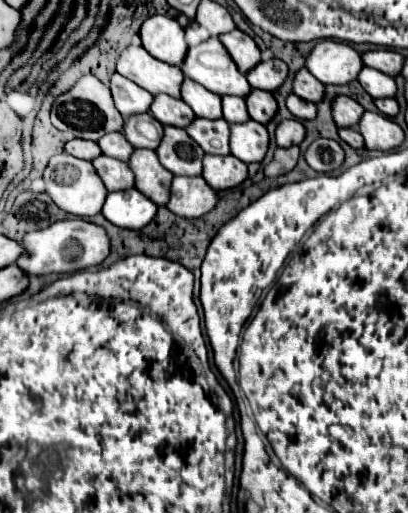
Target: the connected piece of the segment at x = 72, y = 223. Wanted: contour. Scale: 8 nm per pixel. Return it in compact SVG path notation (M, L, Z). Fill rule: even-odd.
M63 219L63 221L51 223L47 229L29 231L23 237L21 245L23 245L23 255L17 259L17 265L31 275L75 273L79 269L101 263L109 255L109 239L105 229L83 219ZM71 245L77 245L75 253L69 251Z

